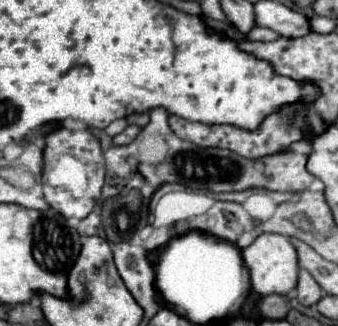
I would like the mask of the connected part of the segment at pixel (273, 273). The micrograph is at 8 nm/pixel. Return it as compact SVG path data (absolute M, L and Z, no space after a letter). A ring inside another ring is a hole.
M261 233L249 247L241 249L241 253L251 275L253 291L257 291L259 295L271 295L271 293L285 295L291 289L295 289L299 267L297 267L297 253L289 237L279 233Z

